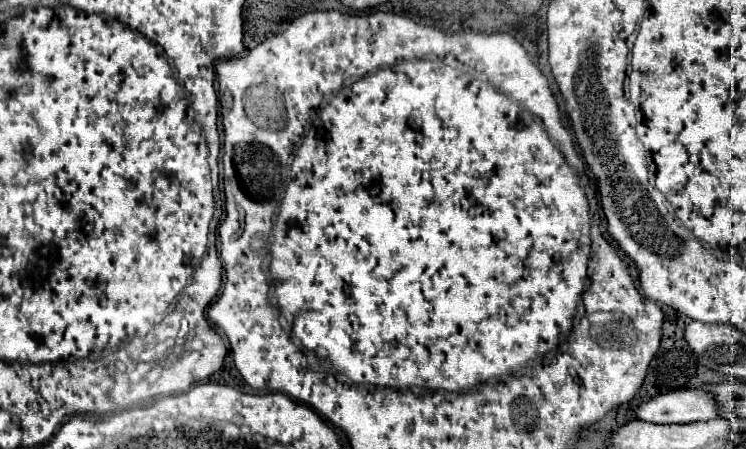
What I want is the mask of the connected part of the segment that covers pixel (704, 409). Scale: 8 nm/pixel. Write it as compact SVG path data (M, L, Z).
M669 391L641 403L635 417L655 424L688 424L717 417L717 407L703 391Z

